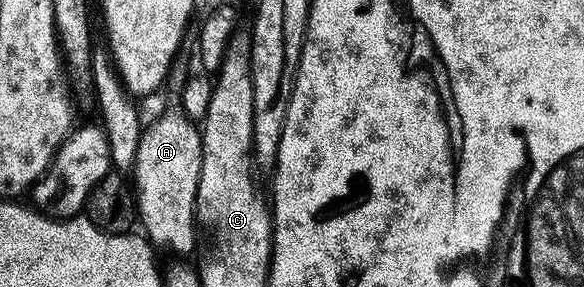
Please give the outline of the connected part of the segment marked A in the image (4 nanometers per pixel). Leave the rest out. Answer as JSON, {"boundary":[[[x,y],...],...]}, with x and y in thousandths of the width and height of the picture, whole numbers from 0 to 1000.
{"boundary":[[[303,373],[286,383],[260,432],[255,429],[236,498],[228,585],[236,774],[240,787],[245,784],[243,801],[260,857],[289,868],[307,895],[317,895],[324,878],[329,885],[337,854],[334,707],[346,544],[346,460],[339,432]]]}

